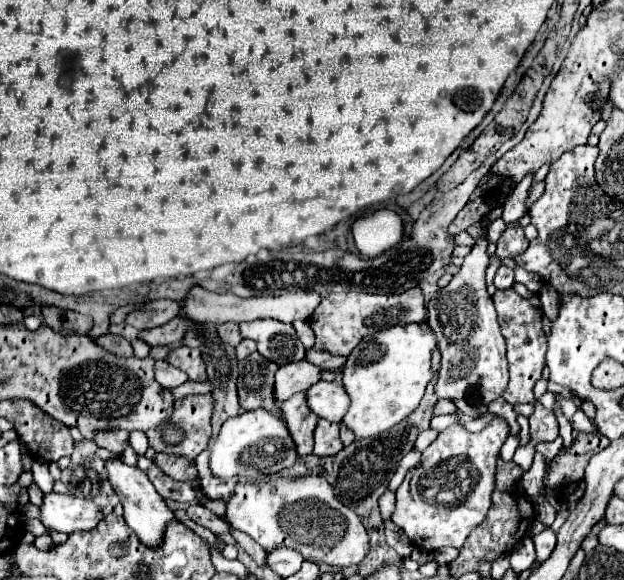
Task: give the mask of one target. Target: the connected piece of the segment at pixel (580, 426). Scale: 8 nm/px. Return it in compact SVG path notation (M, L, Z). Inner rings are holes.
M578 409L576 413L574 413L574 417L570 419L570 425L572 425L572 429L576 429L576 431L584 431L584 433L594 433L596 431L596 427L592 425L592 421L584 415L584 411L582 409Z

